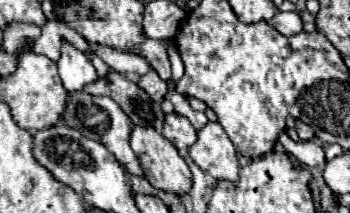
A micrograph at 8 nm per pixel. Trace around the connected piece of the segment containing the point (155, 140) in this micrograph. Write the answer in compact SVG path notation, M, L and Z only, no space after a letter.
M134 126L130 132L130 146L154 188L180 196L190 190L192 174L186 162L180 158L178 150L154 128Z

